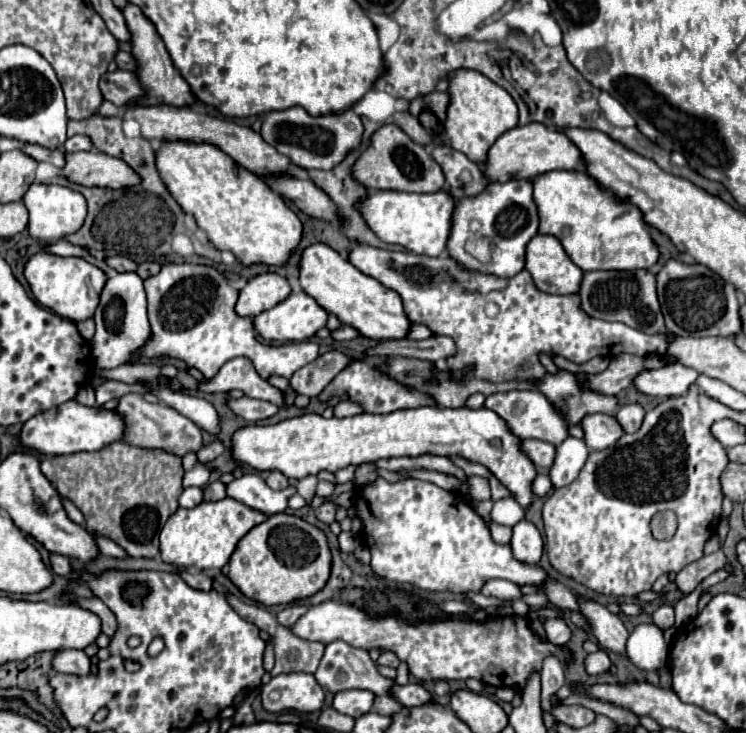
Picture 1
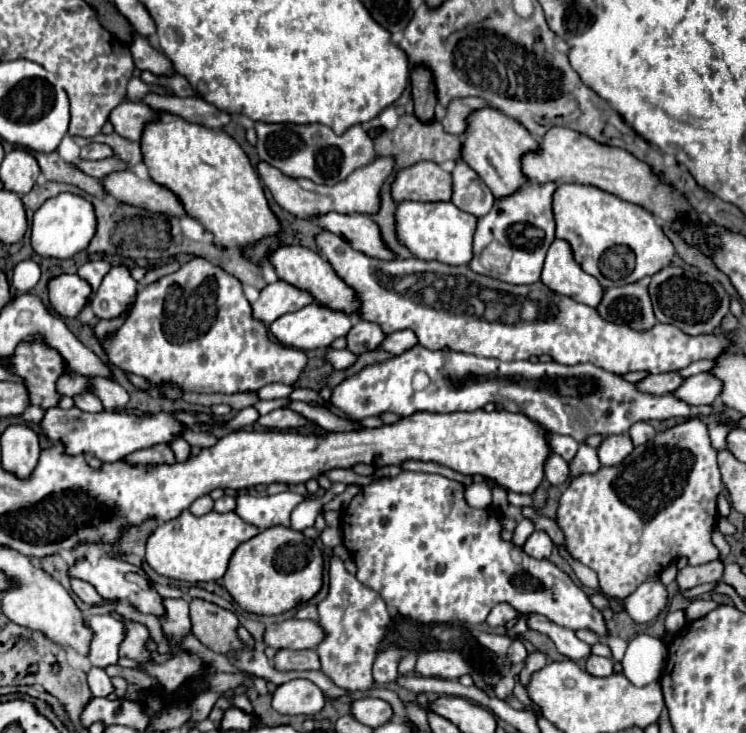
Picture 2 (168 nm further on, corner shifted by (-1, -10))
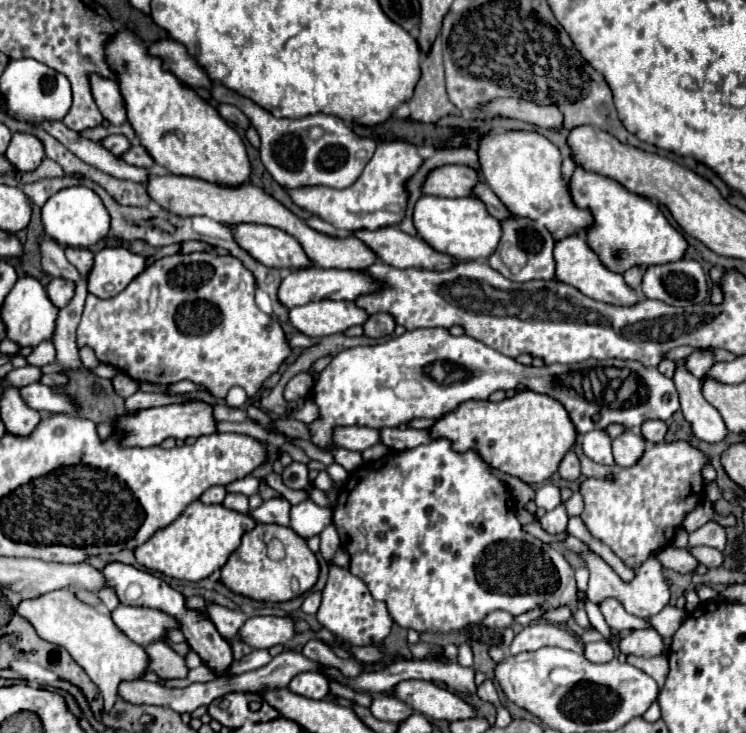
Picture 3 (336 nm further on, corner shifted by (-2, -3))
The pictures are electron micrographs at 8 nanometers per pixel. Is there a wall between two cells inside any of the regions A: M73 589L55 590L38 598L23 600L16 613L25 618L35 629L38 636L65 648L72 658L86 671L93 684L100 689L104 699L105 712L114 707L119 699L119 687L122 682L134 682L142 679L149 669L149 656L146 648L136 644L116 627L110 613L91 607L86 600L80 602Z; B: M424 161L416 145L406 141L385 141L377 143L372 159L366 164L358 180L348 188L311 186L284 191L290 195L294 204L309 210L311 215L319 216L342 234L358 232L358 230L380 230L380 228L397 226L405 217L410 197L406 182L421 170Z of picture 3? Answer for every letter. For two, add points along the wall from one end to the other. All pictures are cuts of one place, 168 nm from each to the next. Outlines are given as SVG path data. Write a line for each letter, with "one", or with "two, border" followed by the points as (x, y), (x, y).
A: one
B: one

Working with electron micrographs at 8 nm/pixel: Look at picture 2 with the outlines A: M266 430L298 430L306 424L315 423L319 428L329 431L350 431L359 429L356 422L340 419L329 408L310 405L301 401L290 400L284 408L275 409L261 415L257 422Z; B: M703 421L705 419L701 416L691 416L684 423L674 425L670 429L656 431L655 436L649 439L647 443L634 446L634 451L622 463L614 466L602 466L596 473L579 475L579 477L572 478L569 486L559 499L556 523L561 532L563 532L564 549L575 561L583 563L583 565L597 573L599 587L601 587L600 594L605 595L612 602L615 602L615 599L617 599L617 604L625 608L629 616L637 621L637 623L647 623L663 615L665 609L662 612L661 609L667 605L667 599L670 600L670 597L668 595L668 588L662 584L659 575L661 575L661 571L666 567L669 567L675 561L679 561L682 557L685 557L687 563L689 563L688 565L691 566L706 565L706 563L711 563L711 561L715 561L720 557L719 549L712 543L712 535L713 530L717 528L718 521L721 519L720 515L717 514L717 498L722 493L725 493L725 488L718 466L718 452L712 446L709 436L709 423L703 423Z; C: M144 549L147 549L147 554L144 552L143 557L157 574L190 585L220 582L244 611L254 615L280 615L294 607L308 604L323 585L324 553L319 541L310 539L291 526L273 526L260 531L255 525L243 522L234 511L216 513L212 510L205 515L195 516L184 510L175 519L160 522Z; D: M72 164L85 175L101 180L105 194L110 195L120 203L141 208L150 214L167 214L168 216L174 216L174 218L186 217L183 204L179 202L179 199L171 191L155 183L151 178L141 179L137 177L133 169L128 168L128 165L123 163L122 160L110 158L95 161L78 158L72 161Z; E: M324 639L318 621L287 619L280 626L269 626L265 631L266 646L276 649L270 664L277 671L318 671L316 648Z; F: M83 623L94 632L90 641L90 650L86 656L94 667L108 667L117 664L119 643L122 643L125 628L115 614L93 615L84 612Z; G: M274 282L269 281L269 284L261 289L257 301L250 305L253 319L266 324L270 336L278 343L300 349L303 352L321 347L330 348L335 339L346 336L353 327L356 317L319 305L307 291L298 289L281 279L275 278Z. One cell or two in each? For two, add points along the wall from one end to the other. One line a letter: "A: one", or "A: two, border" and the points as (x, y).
A: two, border (285, 407), (294, 410), (309, 422)
B: two, border (658, 578), (646, 578), (619, 603)
C: two, border (260, 532), (245, 540), (232, 553), (220, 581)
D: two, border (127, 169), (114, 170), (100, 179)
E: two, border (277, 650), (282, 648), (313, 648), (315, 650)
F: one
G: two, border (314, 302), (292, 312), (286, 312), (267, 325)

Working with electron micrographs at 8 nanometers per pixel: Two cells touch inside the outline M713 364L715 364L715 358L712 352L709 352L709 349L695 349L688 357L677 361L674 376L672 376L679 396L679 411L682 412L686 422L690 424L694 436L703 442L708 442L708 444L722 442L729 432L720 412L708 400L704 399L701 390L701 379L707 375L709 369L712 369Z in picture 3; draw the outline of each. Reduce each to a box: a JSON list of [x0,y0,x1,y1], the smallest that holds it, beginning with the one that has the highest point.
[[684,349,715,379],[672,358,729,444]]

